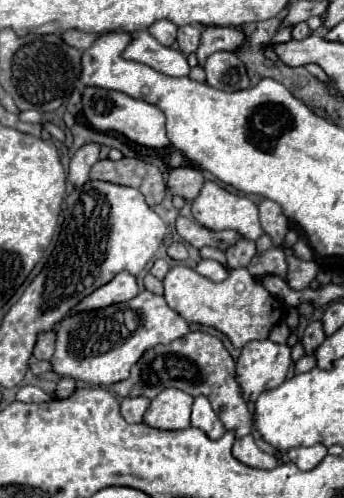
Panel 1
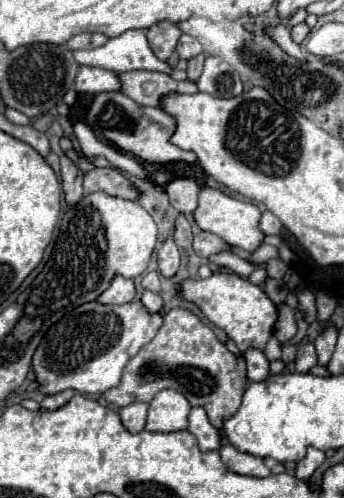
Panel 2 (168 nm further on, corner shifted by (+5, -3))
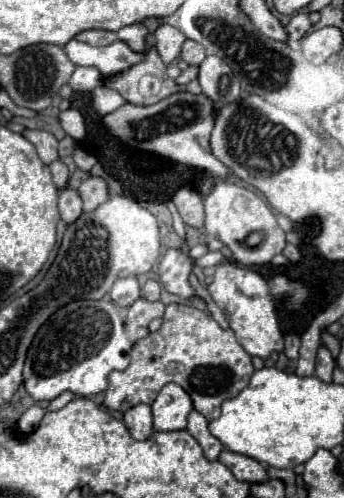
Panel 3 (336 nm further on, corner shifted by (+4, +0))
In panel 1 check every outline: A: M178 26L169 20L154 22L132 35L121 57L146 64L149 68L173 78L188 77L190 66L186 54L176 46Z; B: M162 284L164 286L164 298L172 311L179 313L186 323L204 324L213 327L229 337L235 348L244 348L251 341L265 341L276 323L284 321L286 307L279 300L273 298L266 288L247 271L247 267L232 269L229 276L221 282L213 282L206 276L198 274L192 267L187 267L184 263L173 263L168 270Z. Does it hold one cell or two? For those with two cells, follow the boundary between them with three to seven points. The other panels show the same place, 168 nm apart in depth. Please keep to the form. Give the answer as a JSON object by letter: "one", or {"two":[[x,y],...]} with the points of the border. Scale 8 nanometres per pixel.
{"A":{"two":[[146,28],[163,45],[175,46]]},"B":"one"}

